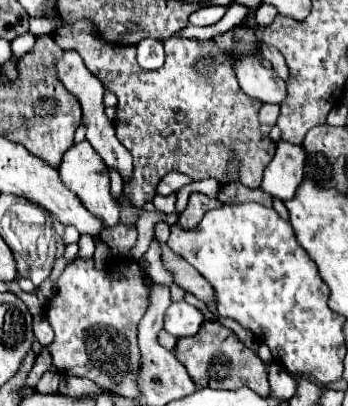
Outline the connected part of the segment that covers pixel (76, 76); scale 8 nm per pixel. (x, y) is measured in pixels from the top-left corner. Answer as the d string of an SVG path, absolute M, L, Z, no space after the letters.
M74 49L62 51L62 55L54 61L54 67L56 67L56 75L62 81L62 85L80 101L86 125L86 139L90 141L90 145L96 149L96 153L104 159L104 163L108 167L120 171L120 175L124 179L128 179L132 175L132 155L116 139L116 135L114 135L114 123L104 113L104 109L106 109L104 107L104 93L106 93L106 89L102 87L102 81L88 71L88 67L82 63L82 57Z

